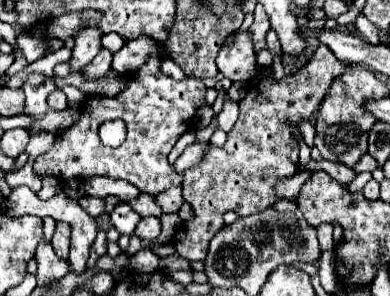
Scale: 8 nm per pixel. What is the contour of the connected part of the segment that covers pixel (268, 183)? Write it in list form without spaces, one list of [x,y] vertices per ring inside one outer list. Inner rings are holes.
[[[319,45],[311,59],[295,73],[285,75],[279,81],[271,75],[253,81],[239,103],[239,119],[227,133],[225,145],[209,145],[203,161],[183,171],[183,199],[193,207],[195,219],[185,223],[173,237],[173,247],[181,257],[189,261],[205,261],[207,245],[223,227],[223,215],[227,211],[247,217],[261,213],[281,199],[275,193],[275,185],[293,177],[299,161],[299,139],[291,133],[291,129],[299,127],[303,119],[309,119],[317,111],[327,87],[335,75],[343,71],[343,67],[345,63],[339,63],[329,47]]]

